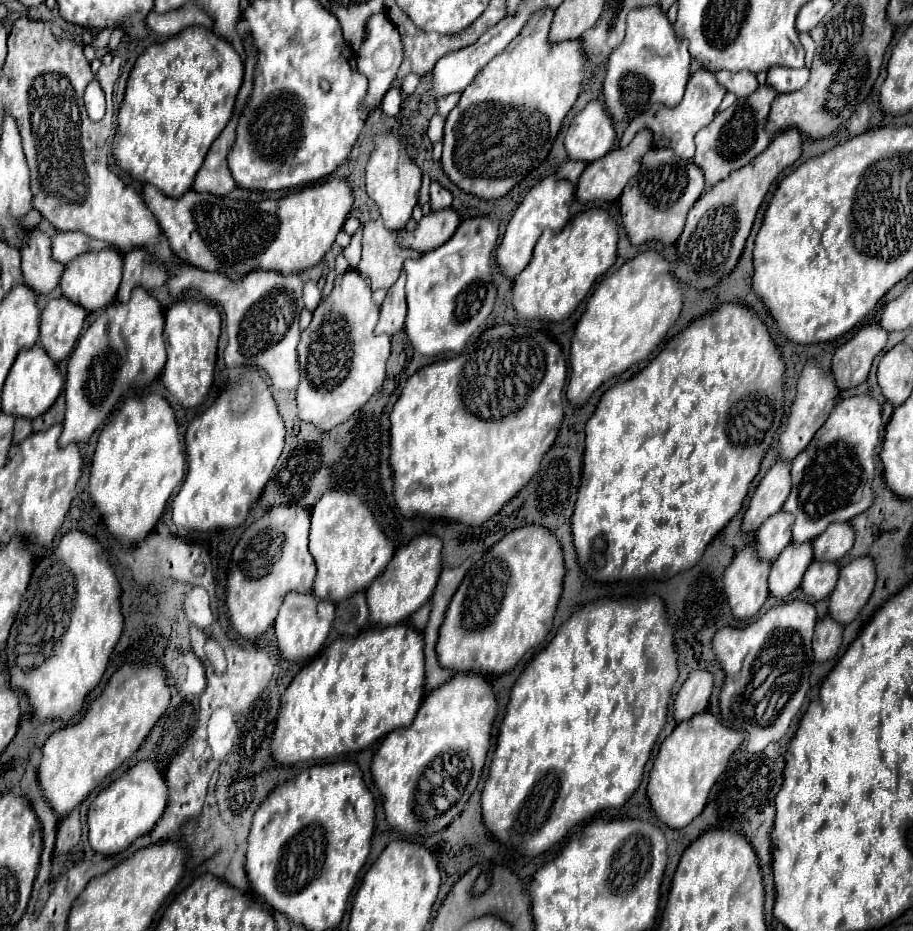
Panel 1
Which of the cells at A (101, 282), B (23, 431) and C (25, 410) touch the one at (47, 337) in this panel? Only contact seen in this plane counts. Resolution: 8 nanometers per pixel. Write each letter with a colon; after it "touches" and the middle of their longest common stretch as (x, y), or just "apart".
A: touches (74, 302)
B: apart
C: touches (46, 353)

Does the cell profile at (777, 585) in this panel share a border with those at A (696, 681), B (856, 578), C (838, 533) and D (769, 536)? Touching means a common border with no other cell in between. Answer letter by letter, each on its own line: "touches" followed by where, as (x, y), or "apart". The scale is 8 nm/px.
A: apart
B: apart
C: touches (811, 551)
D: touches (781, 552)

